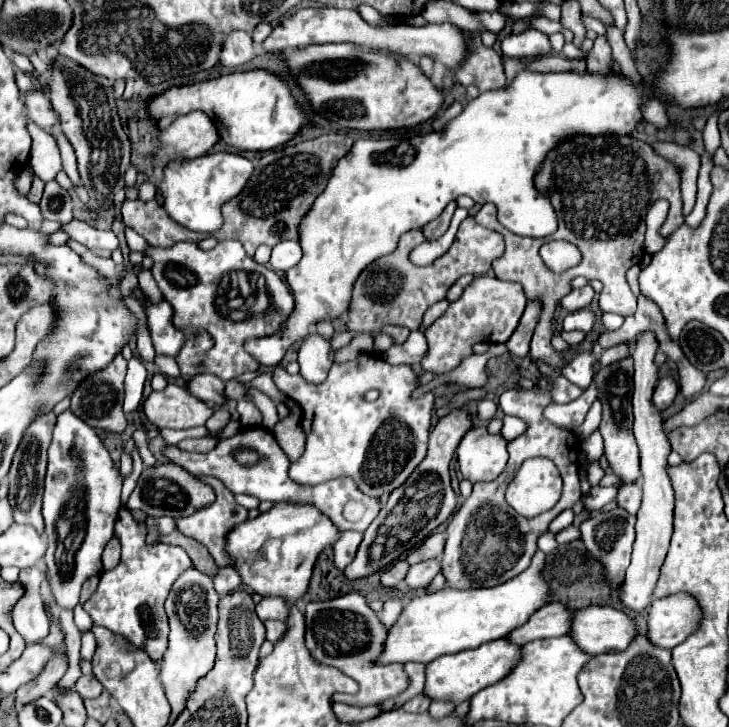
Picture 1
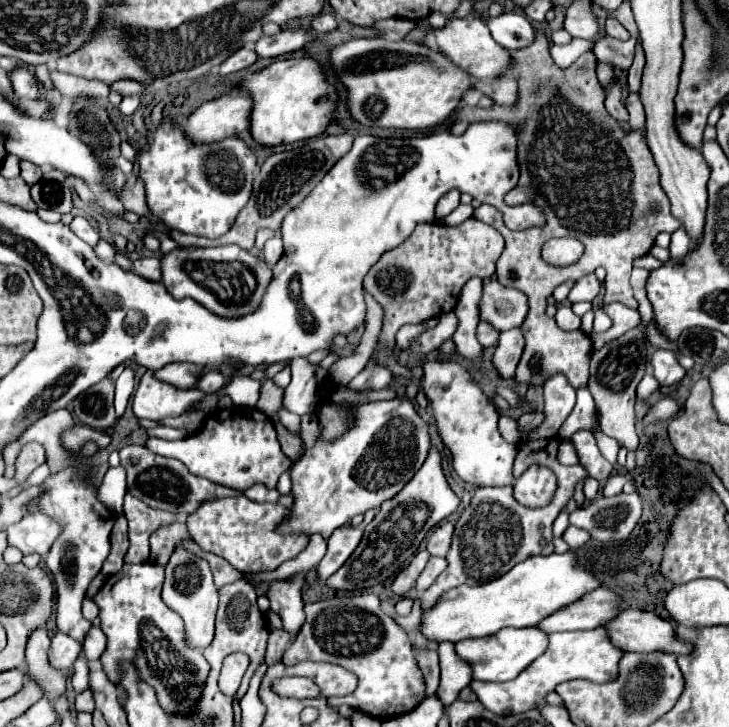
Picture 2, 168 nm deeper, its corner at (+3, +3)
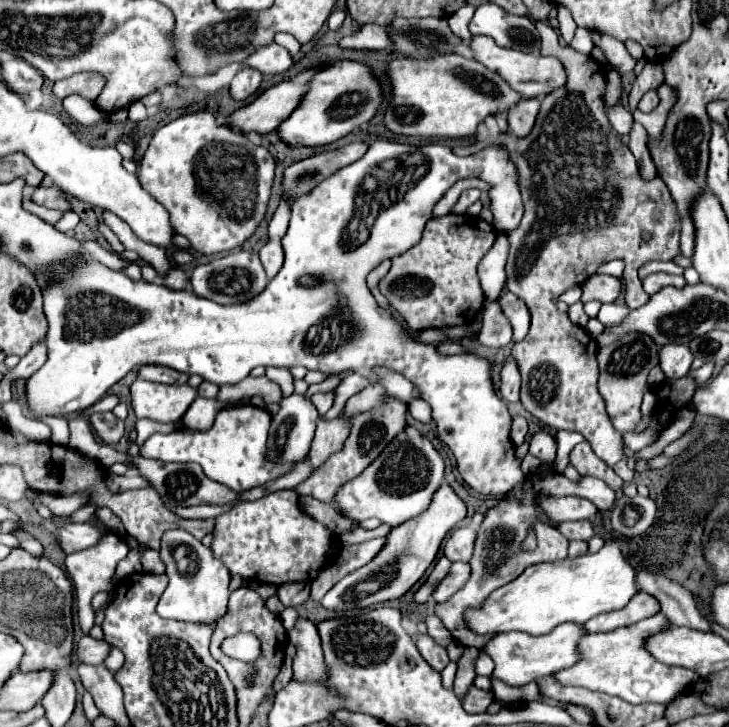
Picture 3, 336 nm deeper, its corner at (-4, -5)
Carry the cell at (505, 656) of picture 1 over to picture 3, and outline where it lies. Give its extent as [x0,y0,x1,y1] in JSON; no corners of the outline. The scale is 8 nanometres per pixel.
[482,623,586,685]

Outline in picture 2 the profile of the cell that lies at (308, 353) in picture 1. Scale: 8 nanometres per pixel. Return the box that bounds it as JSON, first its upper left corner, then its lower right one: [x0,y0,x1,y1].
[283,357,319,415]

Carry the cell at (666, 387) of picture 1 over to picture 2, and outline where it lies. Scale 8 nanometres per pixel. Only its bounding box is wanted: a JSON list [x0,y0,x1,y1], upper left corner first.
[651,349,685,387]

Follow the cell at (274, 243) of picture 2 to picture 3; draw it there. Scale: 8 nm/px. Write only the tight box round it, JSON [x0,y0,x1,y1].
[260,239,284,279]

